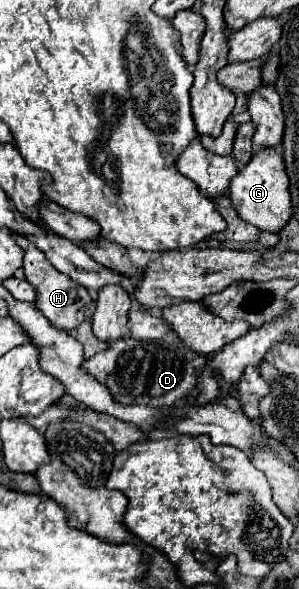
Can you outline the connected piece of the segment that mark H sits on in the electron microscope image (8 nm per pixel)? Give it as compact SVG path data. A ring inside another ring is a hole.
M16 234L16 242L20 244L20 248L24 250L24 274L26 280L38 290L38 298L36 298L36 308L58 328L62 330L72 330L76 328L82 320L84 314L88 310L88 306L92 304L92 298L88 294L88 290L76 282L72 282L66 274L58 272L44 256L42 250L38 250L30 240L26 240L26 236Z

